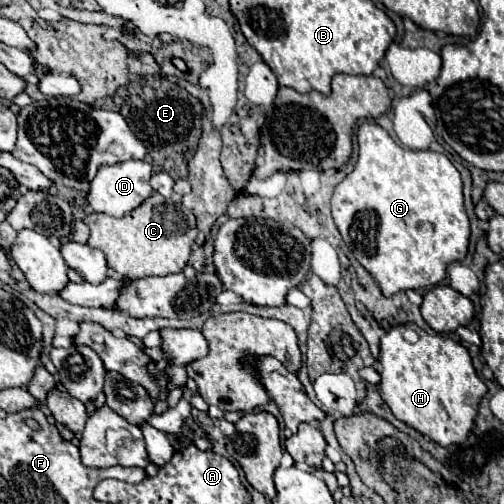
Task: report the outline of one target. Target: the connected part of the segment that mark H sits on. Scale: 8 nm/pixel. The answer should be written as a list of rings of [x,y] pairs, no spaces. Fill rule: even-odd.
[[[402,324],[392,328],[380,344],[380,394],[390,406],[392,414],[420,434],[430,436],[440,446],[462,444],[478,414],[478,404],[488,392],[478,378],[468,350],[452,338],[426,334],[416,324]],[[406,330],[418,334],[416,342],[404,338]]]

